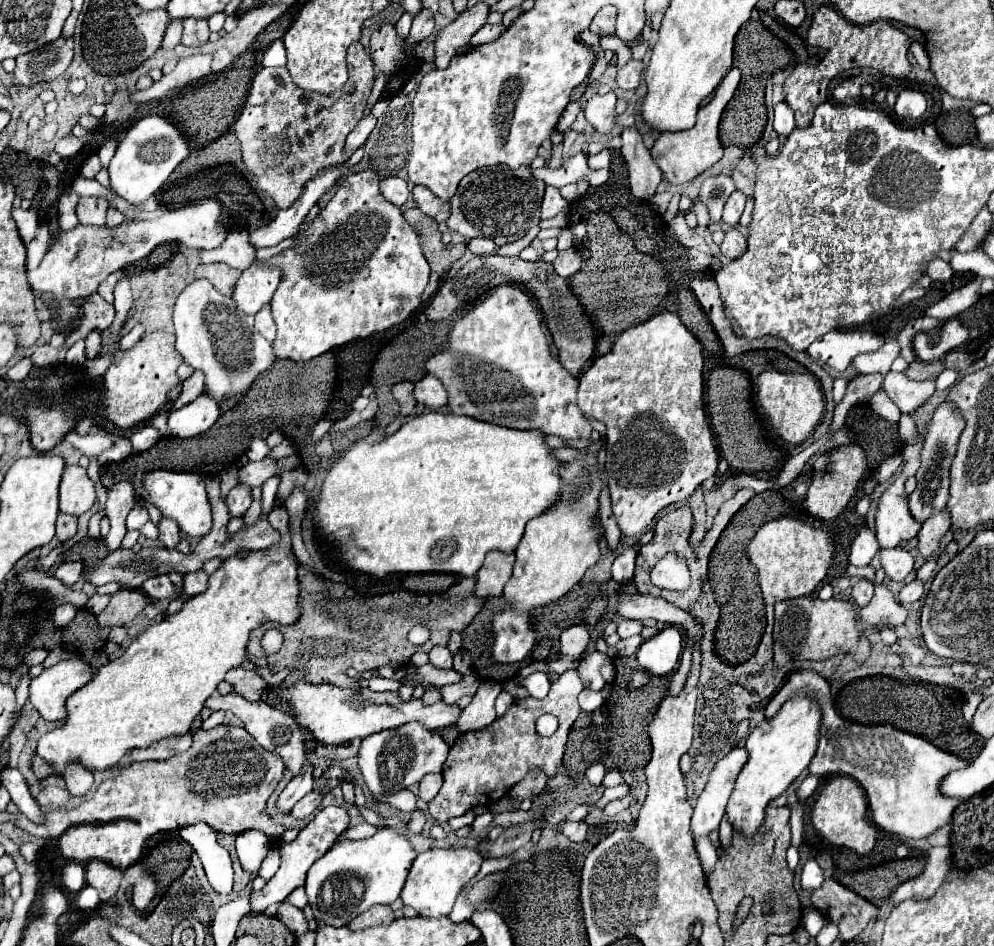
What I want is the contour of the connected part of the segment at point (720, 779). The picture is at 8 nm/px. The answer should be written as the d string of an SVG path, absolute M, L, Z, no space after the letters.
M739 748L731 750L729 756L721 758L715 764L691 818L691 836L695 842L703 836L709 836L715 828L719 828L719 822L723 818L723 808L727 806L727 800L731 796L731 780L735 780L735 772L743 768L745 758L747 752Z

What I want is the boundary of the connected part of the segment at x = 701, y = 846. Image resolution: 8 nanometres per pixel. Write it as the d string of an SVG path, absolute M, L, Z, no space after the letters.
M707 838L707 840L701 840L701 842L697 844L697 856L699 856L699 862L701 862L701 868L703 868L705 876L709 878L711 872L713 872L713 868L715 868L715 862L719 860L719 854L717 854L717 850L711 846L709 838Z

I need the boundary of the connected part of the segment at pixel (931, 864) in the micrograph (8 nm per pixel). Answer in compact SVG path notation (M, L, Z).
M949 846L943 848L931 848L925 860L925 868L919 876L903 882L901 886L895 888L893 892L893 902L899 904L903 900L915 898L931 898L935 894L935 890L943 884L943 878L947 876L951 868L951 850Z

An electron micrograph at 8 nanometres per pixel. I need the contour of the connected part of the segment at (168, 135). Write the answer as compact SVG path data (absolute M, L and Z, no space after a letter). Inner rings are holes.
M153 114L137 120L119 142L119 148L109 164L111 190L129 204L147 202L171 176L179 162L191 154L191 144L181 126L167 114Z

